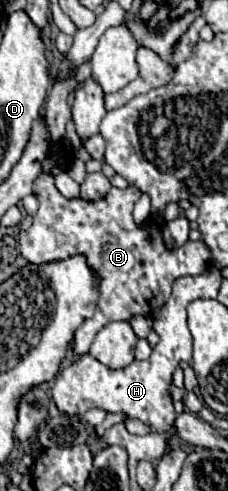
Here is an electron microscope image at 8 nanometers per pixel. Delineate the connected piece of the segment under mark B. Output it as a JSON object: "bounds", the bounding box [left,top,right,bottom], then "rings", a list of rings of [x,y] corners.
{"bounds":[20,175,210,357],"rings":[[[40,175],[34,181],[40,209],[30,229],[20,231],[20,253],[34,265],[62,261],[72,255],[84,255],[88,267],[98,279],[96,313],[86,319],[72,337],[72,351],[82,357],[90,351],[96,333],[114,321],[130,321],[134,315],[154,315],[170,295],[172,281],[182,275],[202,275],[210,265],[210,249],[200,241],[188,241],[184,247],[168,249],[162,239],[164,215],[152,215],[148,225],[138,225],[132,217],[134,203],[142,191],[138,187],[112,187],[100,201],[66,199],[54,187],[52,175]]]}

